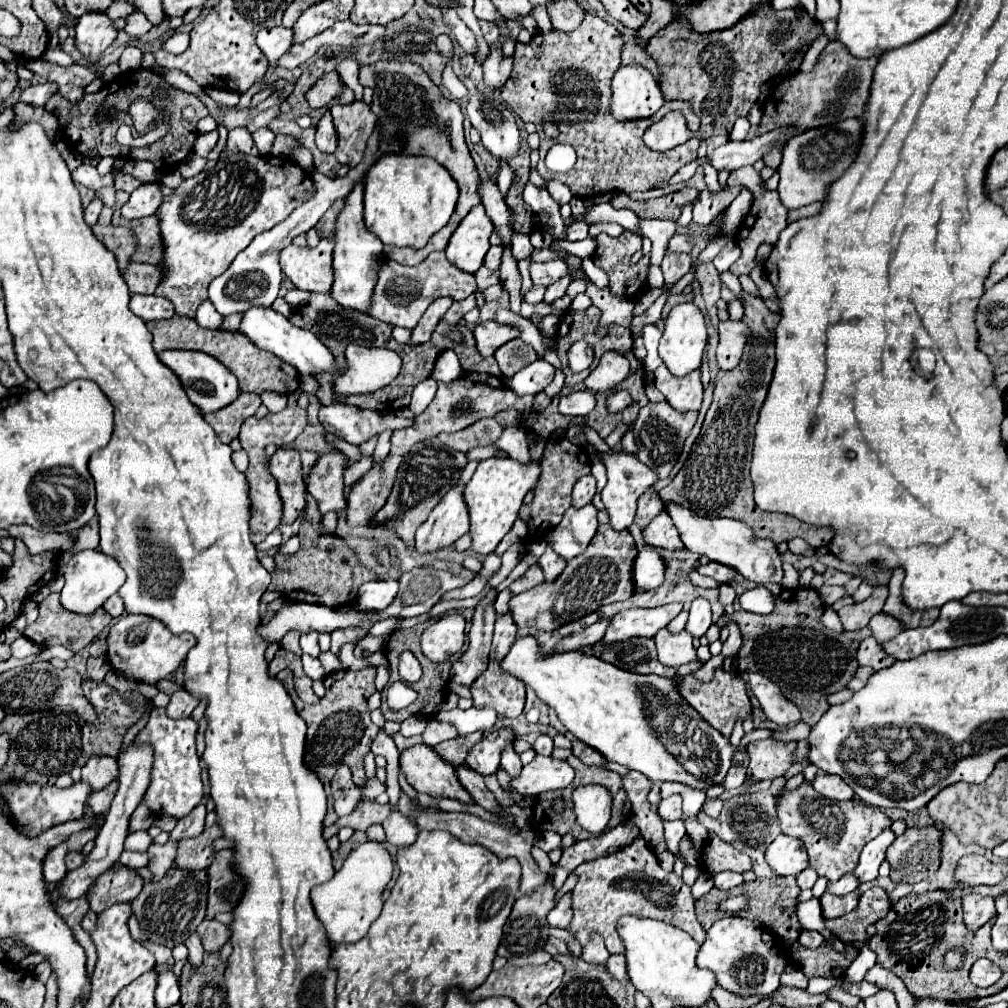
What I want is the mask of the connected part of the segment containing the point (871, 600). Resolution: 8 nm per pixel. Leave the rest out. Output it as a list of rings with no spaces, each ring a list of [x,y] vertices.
[[[878,586],[878,588],[874,588],[874,592],[866,600],[850,604],[850,606],[842,606],[838,610],[838,616],[840,616],[844,630],[852,632],[852,630],[860,630],[860,628],[868,626],[870,618],[874,614],[878,614],[880,608],[884,606],[884,600],[888,596],[886,590],[888,590],[886,586]]]

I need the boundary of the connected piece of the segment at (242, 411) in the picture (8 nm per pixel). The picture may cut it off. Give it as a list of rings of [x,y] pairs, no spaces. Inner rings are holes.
[[[240,394],[232,404],[224,406],[212,414],[202,414],[202,416],[214,428],[216,436],[224,444],[230,444],[232,440],[238,438],[244,420],[254,416],[258,406],[260,406],[258,394]]]

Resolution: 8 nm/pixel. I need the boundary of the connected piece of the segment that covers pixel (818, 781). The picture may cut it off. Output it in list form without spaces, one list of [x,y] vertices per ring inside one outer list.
[[[816,774],[816,778],[812,780],[812,788],[826,796],[828,800],[850,800],[854,796],[852,788],[848,784],[844,784],[844,780],[840,780],[840,776],[828,776],[828,774]]]

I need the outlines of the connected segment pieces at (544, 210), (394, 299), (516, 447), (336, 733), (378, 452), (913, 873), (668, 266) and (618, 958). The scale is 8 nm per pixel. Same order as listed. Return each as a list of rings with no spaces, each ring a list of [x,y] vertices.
[[[530,180],[524,186],[524,202],[540,216],[542,228],[554,236],[564,232],[564,220],[560,216],[560,204],[546,192],[546,188],[534,186]]]
[[[432,252],[418,266],[402,266],[394,260],[384,260],[378,270],[378,282],[374,286],[374,296],[368,306],[368,316],[378,318],[390,326],[402,326],[412,330],[426,308],[440,296],[450,296],[452,300],[464,300],[476,290],[476,280],[472,274],[458,270],[448,264],[444,252]]]
[[[506,426],[502,436],[492,444],[500,448],[502,452],[508,452],[510,458],[518,460],[520,464],[530,464],[530,452],[528,452],[528,442],[526,442],[526,432],[522,426]]]
[[[366,668],[364,672],[340,670],[340,672],[332,674],[332,676],[326,676],[324,678],[326,696],[318,704],[308,706],[308,704],[304,704],[300,700],[294,689],[292,672],[285,669],[277,674],[278,680],[290,692],[290,698],[294,698],[292,702],[296,706],[296,712],[308,724],[306,748],[304,748],[304,764],[308,766],[308,770],[312,770],[322,780],[322,784],[326,788],[330,786],[330,778],[336,774],[336,770],[342,764],[350,766],[354,784],[364,784],[366,782],[362,760],[370,752],[370,744],[376,738],[376,734],[380,732],[380,728],[372,724],[370,710],[366,706],[366,692],[368,692],[368,698],[376,692],[374,676],[376,676],[376,668]]]
[[[384,430],[384,432],[378,434],[378,444],[376,444],[376,450],[374,450],[374,460],[382,462],[382,460],[388,456],[390,436],[392,436],[392,430]]]
[[[936,826],[906,828],[888,848],[890,880],[894,884],[914,884],[940,868],[940,836]]]
[[[668,254],[662,260],[662,272],[664,272],[664,286],[662,292],[670,292],[672,286],[690,270],[692,258],[690,254]]]
[[[614,954],[608,958],[606,962],[606,970],[620,982],[628,982],[626,978],[626,964],[624,964],[624,956],[622,954]]]

